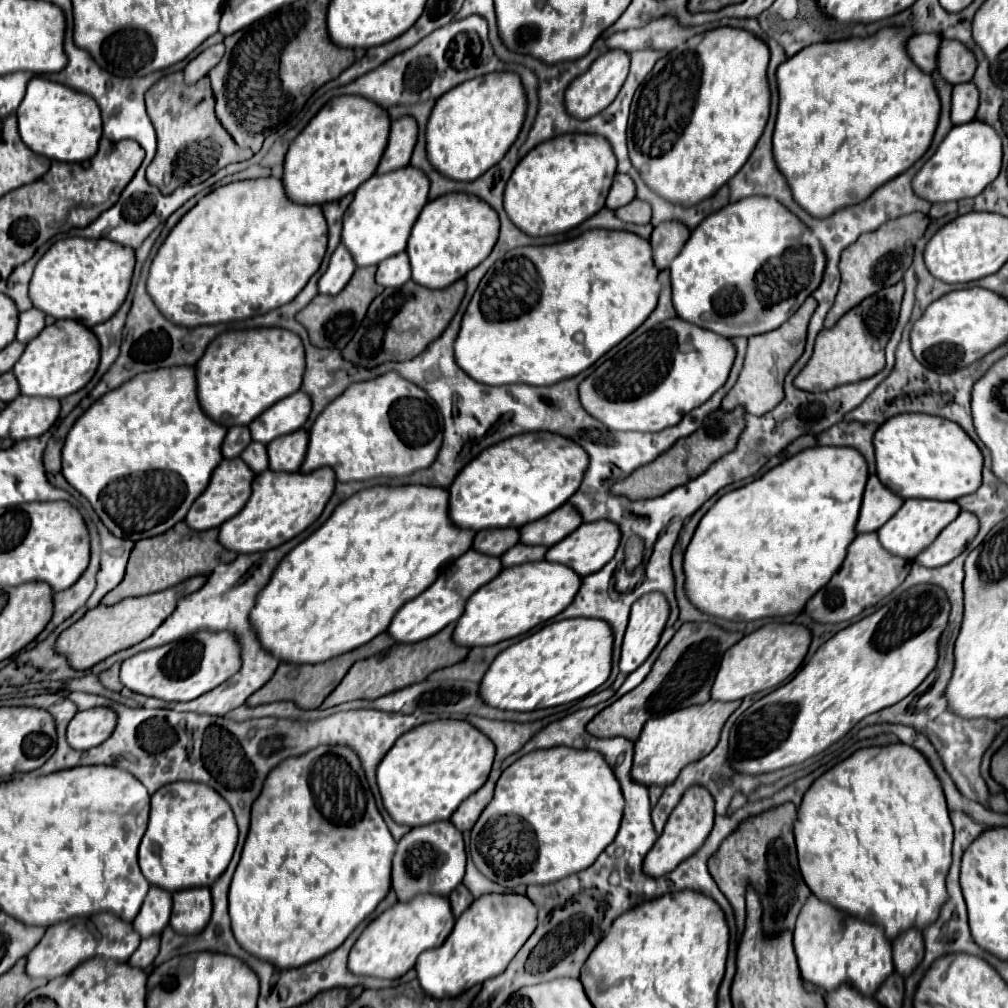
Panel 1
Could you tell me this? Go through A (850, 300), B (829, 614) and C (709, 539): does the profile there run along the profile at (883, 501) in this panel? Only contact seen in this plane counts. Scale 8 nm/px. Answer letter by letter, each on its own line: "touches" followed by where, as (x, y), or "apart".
A: apart
B: touches (867, 532)
C: touches (860, 506)

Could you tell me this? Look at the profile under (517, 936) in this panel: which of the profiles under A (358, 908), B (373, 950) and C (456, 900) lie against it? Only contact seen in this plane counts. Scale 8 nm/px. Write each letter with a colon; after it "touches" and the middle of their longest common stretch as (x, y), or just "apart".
A: apart
B: touches (438, 947)
C: touches (465, 910)

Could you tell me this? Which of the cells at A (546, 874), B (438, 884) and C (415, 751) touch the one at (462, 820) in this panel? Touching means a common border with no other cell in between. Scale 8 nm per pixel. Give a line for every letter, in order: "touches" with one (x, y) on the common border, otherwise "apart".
A: touches (484, 807)
B: touches (455, 826)
C: touches (466, 798)

